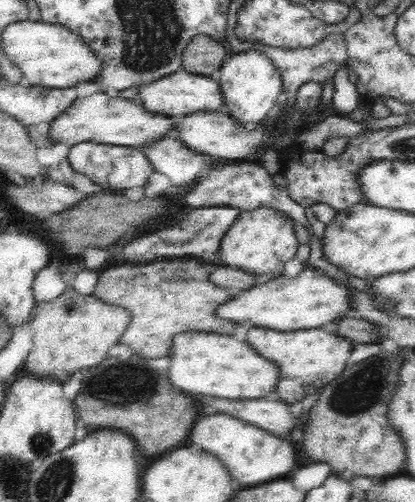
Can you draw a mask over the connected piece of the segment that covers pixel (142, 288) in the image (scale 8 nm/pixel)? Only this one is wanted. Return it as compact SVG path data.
M170 258L142 266L124 264L100 270L92 296L130 312L130 324L118 338L118 344L128 346L138 358L156 360L170 356L172 336L182 332L216 332L228 336L236 324L218 318L216 308L226 304L226 300L232 300L232 296L212 284L206 272L208 268L202 268L200 264L202 260L198 258Z

